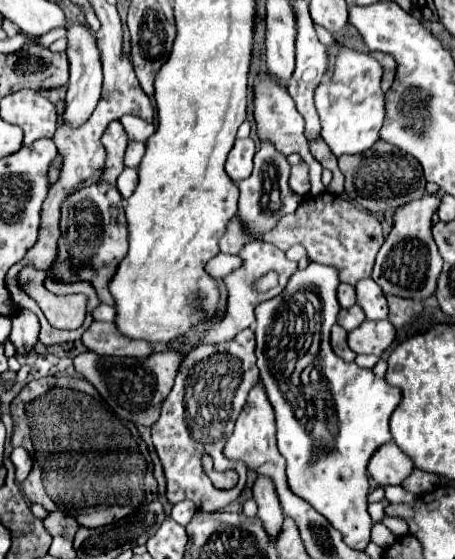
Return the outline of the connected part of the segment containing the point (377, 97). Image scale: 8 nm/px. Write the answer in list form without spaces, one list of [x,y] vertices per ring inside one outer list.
[[[319,26],[317,36],[325,46],[337,46],[331,80],[325,80],[315,88],[315,108],[321,118],[321,136],[335,156],[361,154],[377,142],[385,120],[385,94],[381,90],[383,66],[371,54],[337,44],[333,34]]]

